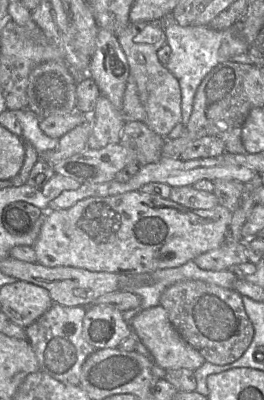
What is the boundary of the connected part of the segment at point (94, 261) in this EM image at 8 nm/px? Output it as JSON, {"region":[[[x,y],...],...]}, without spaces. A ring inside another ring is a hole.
{"region":[[[130,191],[106,197],[89,197],[72,207],[47,212],[32,248],[36,262],[46,267],[70,266],[93,272],[141,275],[156,270],[179,267],[197,256],[220,247],[232,220],[227,208],[191,209],[158,194]]]}

